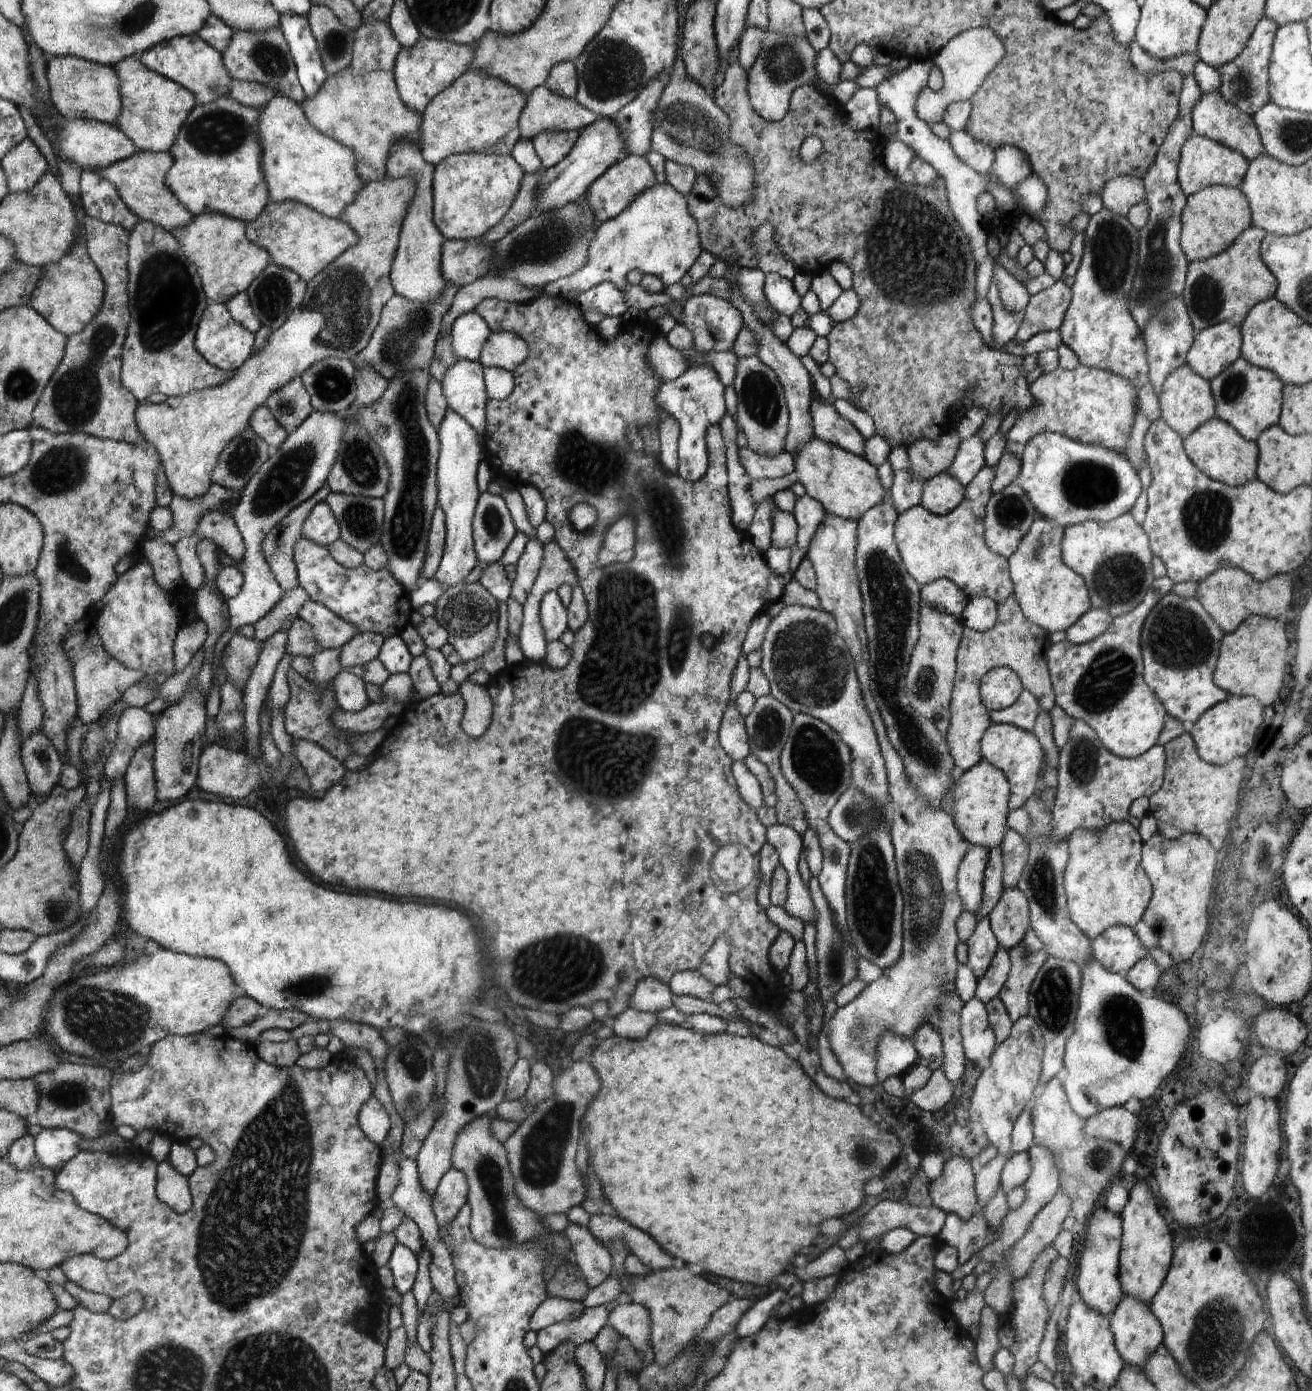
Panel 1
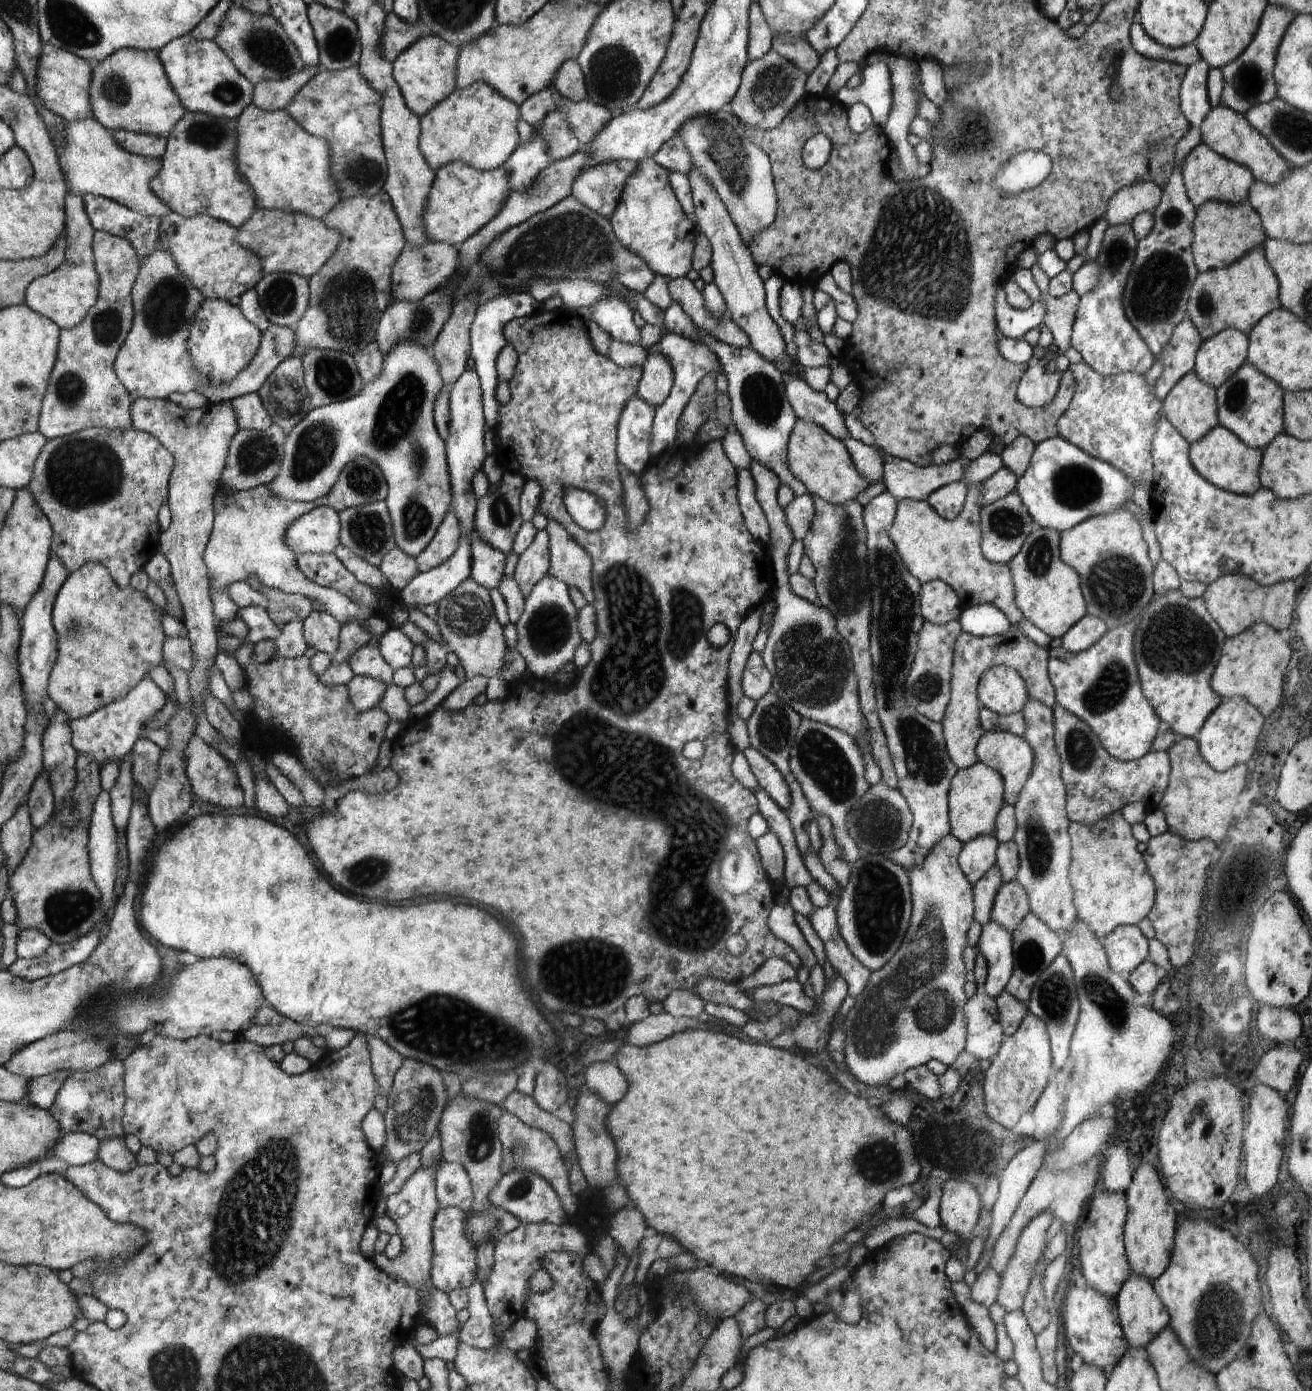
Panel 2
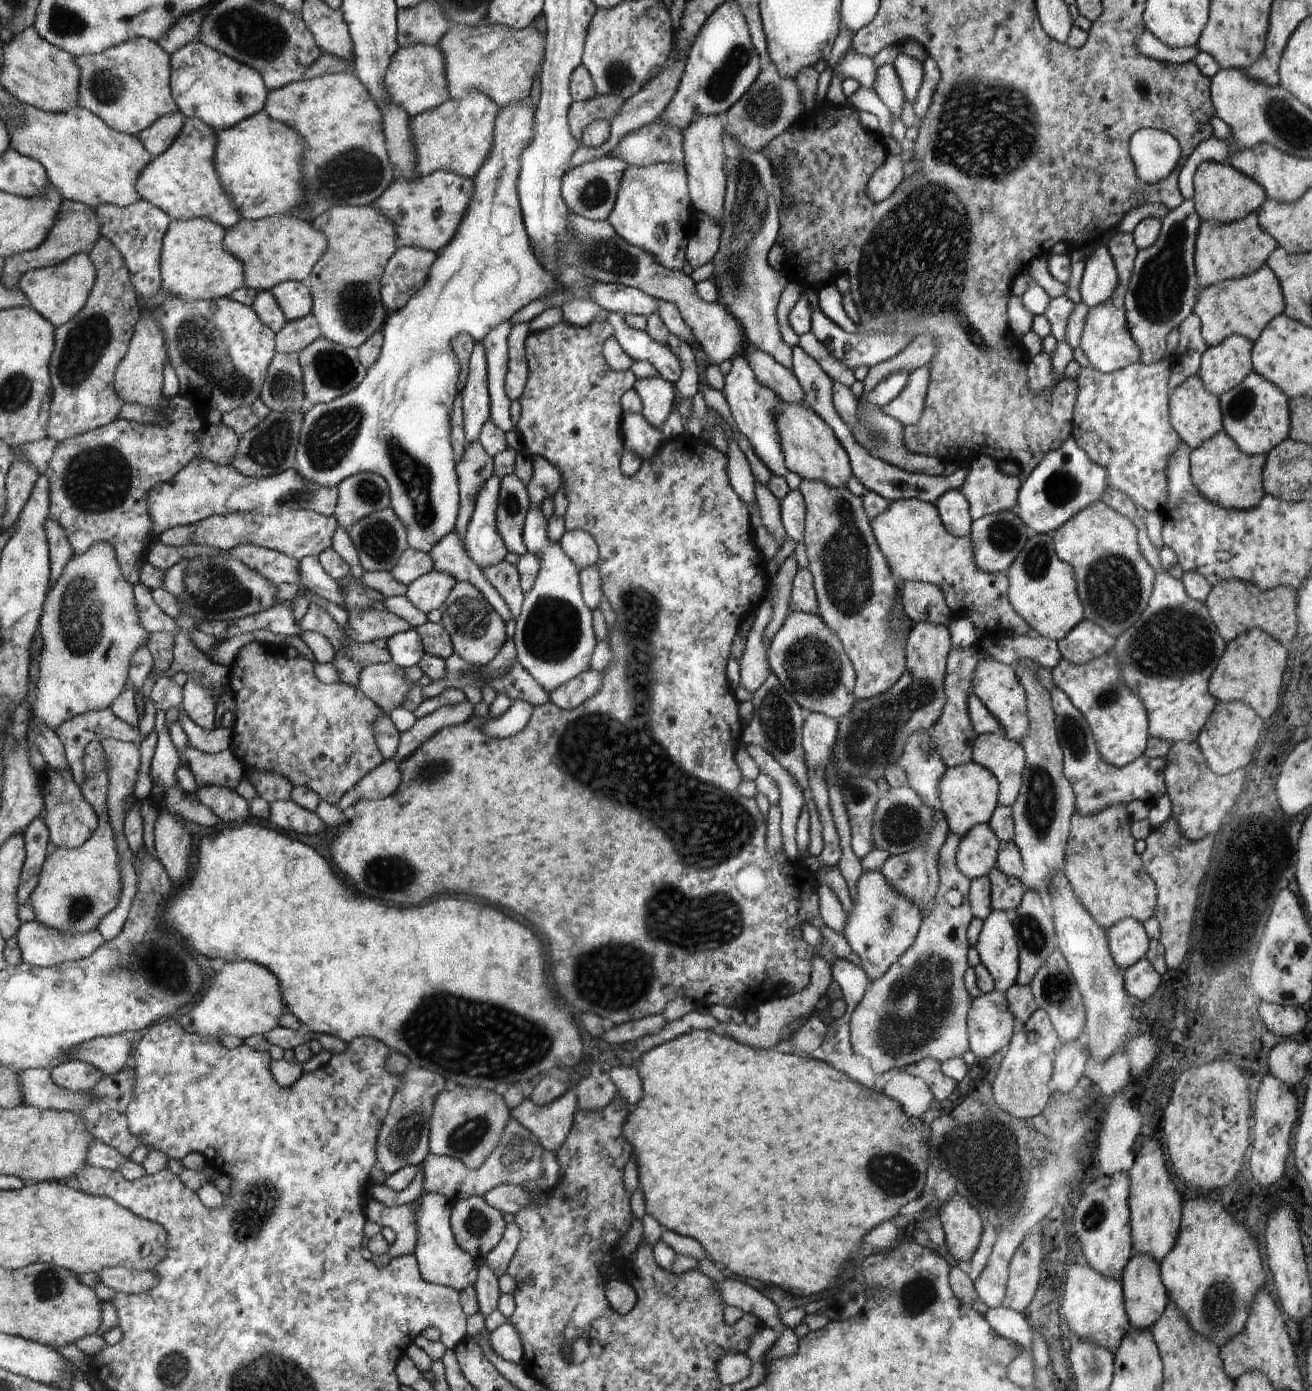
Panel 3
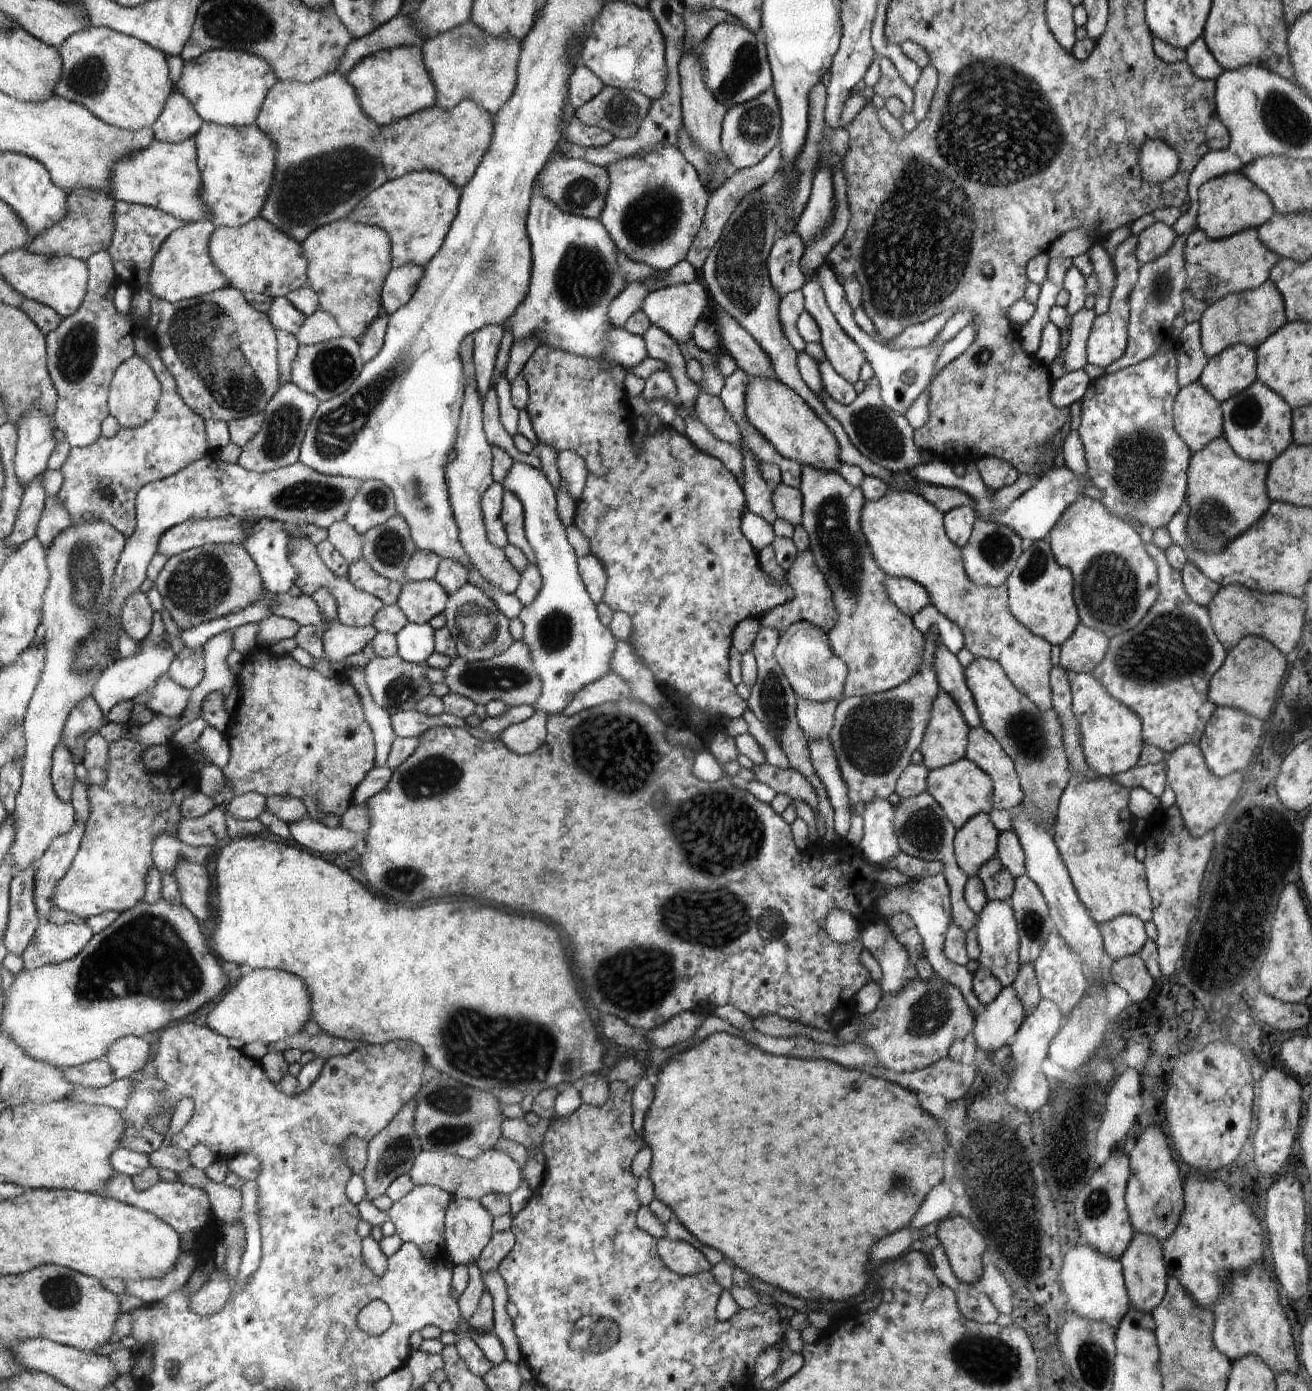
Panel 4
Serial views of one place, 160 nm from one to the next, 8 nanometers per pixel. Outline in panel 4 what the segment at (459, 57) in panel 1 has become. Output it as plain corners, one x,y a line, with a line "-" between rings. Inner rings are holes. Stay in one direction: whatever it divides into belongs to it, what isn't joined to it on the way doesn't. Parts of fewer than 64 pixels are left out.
420,46
380,50
344,75
360,97
363,112
380,128
438,104
437,89

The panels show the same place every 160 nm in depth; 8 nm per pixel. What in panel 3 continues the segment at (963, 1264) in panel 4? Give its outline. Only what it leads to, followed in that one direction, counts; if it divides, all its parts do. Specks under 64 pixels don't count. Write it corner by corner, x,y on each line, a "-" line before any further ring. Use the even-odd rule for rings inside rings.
955,1194
938,1212
947,1247
958,1265
967,1268
982,1236
978,1211
963,1196

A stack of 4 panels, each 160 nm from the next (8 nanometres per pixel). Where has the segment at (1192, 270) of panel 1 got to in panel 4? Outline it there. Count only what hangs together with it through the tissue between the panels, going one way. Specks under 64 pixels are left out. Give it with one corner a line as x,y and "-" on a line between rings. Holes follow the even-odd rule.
1266,280
1259,288
1244,290
1244,292
1230,292
1204,310
1199,321
1202,349
1208,359
1220,354
1224,348
1232,344
1241,343
1255,350
1286,322
1284,300
1276,284
1273,284
1272,280

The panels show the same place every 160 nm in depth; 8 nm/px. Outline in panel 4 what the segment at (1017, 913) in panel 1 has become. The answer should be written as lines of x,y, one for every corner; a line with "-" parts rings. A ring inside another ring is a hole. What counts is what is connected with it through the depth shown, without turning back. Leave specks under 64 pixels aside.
997,856
990,858
980,868
977,876
984,882
984,889
986,890
988,901
1004,900
1004,902
1009,902
1016,882
1010,875
1010,872
999,862

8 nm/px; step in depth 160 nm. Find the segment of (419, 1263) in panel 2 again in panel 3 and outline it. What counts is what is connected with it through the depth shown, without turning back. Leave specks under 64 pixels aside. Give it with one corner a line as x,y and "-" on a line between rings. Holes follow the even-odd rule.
372,1198
368,1199
367,1217
381,1227
395,1232
395,1241
389,1245
389,1257
395,1259
413,1254
418,1244
418,1226
415,1224
415,1208
420,1208
420,1200
399,1207
390,1208

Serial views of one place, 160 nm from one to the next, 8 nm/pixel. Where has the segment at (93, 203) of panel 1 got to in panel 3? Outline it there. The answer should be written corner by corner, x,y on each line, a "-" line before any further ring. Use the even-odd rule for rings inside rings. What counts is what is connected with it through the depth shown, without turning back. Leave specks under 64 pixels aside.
146,200
134,203
131,207
120,207
112,204
100,204
95,211
99,216
102,236
112,241
124,256
128,269
131,270
135,294
140,304
146,304
152,296
159,295
162,280
162,247
171,218
162,209

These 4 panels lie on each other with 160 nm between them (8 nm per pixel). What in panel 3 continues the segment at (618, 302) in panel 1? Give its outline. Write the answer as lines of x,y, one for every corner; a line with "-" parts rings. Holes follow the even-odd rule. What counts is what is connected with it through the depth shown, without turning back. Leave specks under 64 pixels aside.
609,311
608,322
622,350
632,359
645,361
670,384
675,385
682,373
680,360
666,344
657,344
644,330
636,330
624,322
619,313

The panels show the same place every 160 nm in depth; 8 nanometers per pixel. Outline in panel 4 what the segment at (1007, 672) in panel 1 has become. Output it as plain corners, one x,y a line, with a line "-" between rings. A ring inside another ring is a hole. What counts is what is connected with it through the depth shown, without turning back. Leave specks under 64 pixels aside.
974,657
972,663
964,669
964,675
968,689
974,696
976,708
980,712
982,727
998,740
1004,752
1012,758
1024,795
1030,796
1030,800
1036,804
1036,808
1040,810
1044,820
1056,822
1060,796
1062,796
1062,792
1071,780
1070,768
1068,768
1066,754
1064,754
1064,744
1062,744
1060,720
1056,718
1054,713
1042,714
1034,702
1031,702
1023,693
1018,692
1006,676
1002,664
996,662
996,660

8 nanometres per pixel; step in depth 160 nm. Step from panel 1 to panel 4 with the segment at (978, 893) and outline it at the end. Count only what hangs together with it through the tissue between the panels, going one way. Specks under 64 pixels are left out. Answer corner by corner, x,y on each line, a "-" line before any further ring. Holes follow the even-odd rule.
976,814
958,829
953,842
956,863
967,877
977,876
980,868
997,856
999,833
988,815

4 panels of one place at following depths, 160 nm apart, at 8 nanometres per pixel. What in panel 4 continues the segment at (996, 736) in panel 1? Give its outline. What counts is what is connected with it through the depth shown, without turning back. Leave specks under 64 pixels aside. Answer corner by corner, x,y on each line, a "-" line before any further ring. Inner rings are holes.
982,726
970,729
965,758
990,776
994,784
993,809
1010,809
1023,803
1024,790
1012,758

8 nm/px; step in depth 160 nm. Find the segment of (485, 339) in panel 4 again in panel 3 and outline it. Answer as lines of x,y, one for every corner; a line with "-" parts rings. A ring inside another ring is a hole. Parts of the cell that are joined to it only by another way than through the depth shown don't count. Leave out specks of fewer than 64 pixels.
477,338
475,349
469,358
466,384
458,392
462,398
466,445
479,440
484,424
490,419
487,378
486,350
481,339

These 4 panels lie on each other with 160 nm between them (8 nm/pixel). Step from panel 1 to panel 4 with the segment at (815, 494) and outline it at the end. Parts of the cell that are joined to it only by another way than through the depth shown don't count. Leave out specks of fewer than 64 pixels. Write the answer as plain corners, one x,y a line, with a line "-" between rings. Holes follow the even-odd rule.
748,377
746,394
746,416
757,432
764,434
768,443
783,457
796,460
798,464
810,465
818,470
837,472
842,464
838,454
836,436
824,424
820,416
790,388
774,377

